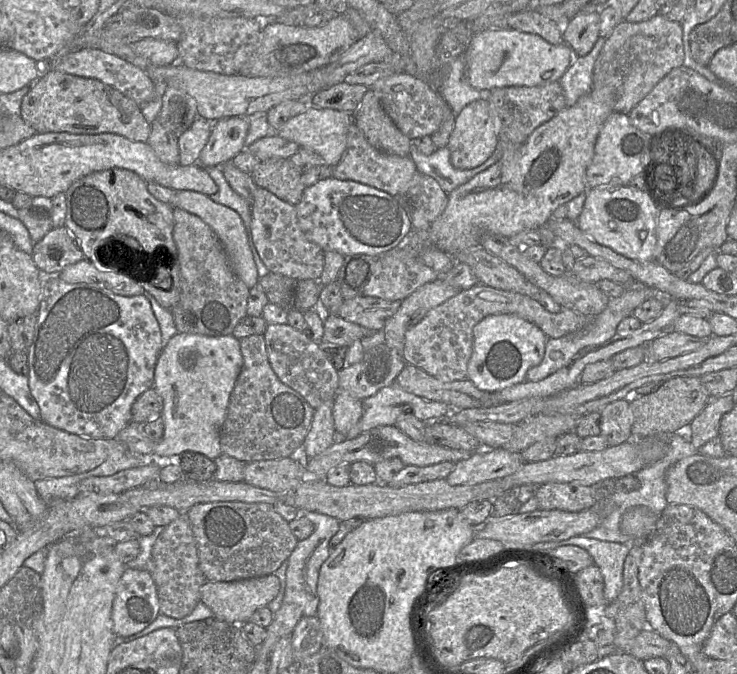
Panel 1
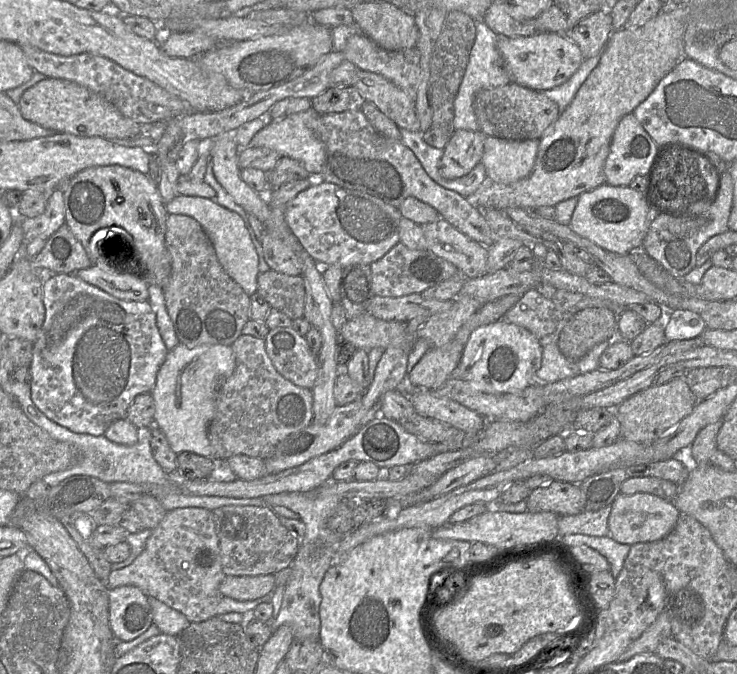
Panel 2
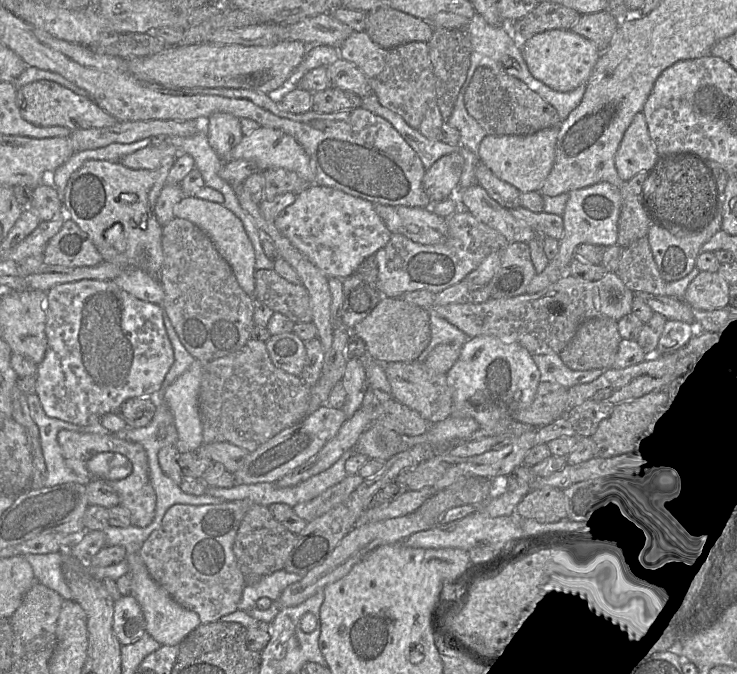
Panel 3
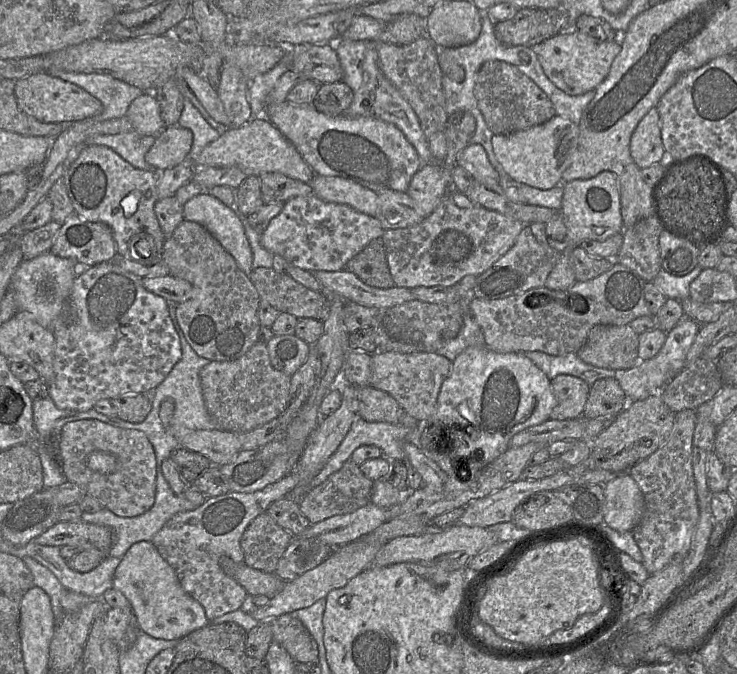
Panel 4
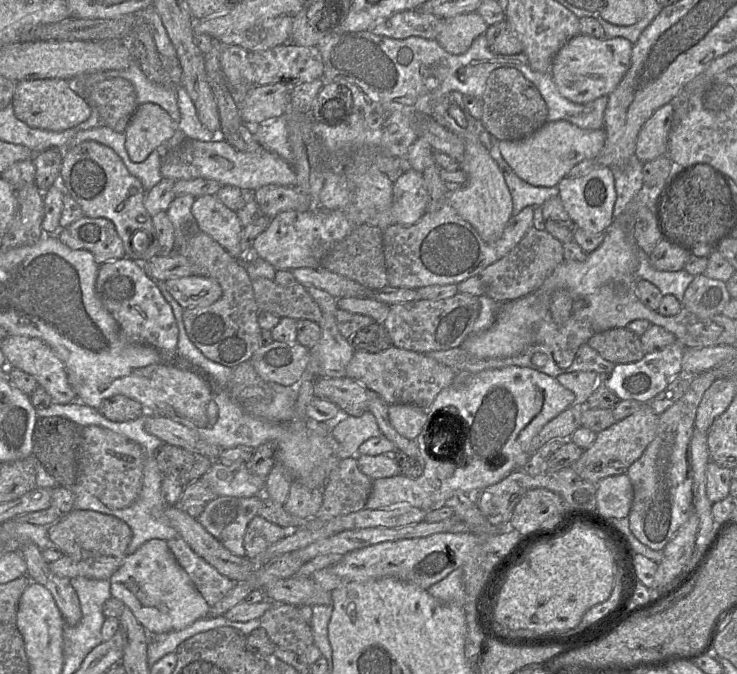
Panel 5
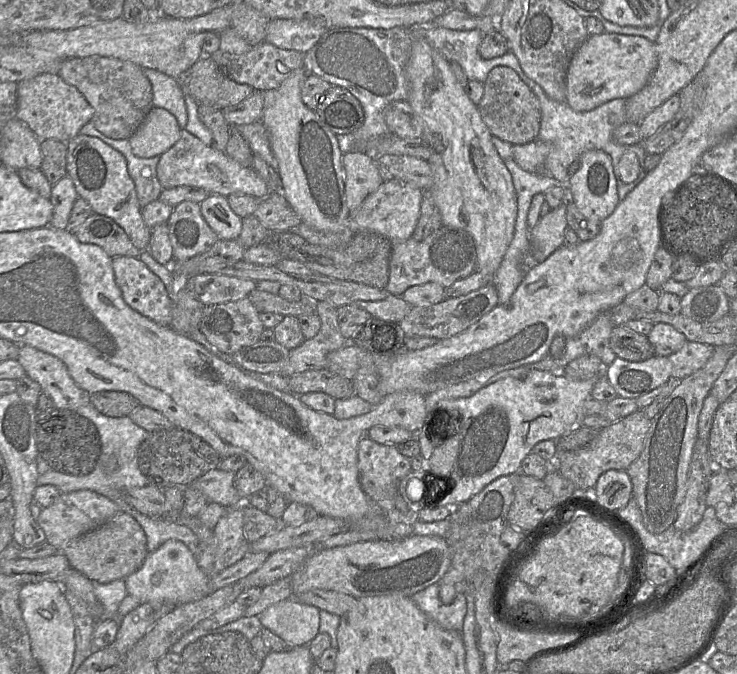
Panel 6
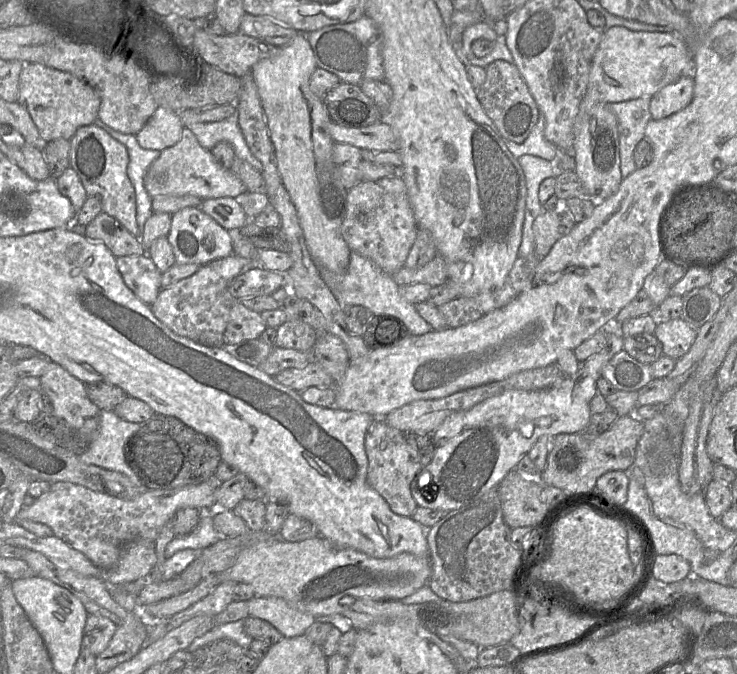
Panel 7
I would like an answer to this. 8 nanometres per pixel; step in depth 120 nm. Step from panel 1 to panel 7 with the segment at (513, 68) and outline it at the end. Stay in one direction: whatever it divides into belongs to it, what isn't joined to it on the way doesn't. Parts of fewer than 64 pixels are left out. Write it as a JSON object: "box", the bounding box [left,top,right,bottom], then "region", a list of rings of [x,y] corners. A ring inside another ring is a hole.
{"box":[579,27,694,113],"region":[[[624,27],[604,30],[592,59],[587,90],[579,106],[586,113],[598,103],[612,104],[652,97],[681,76],[692,74],[694,57],[687,42],[674,32],[631,31]]]}

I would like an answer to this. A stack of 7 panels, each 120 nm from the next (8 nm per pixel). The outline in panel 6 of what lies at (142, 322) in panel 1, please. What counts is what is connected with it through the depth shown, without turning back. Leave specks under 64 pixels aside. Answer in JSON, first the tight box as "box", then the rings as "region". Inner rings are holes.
{"box":[112,257,173,326],"region":[[[114,257],[112,267],[127,305],[159,325],[170,326],[173,300],[162,280],[139,257]]]}

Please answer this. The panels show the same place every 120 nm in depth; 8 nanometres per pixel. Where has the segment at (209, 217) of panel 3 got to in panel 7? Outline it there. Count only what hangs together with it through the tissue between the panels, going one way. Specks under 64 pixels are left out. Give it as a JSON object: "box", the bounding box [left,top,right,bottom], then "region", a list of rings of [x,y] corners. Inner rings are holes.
{"box":[200,197,248,231],"region":[[[232,197],[205,199],[200,208],[228,231],[237,231],[248,222],[239,200]]]}

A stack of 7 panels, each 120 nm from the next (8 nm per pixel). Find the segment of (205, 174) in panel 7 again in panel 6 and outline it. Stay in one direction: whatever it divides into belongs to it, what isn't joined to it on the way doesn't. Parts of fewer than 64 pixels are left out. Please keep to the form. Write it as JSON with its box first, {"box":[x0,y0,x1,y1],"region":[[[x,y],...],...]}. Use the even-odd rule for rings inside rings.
{"box":[156,128,271,199],"region":[[[185,128],[182,129],[179,140],[160,156],[156,171],[163,189],[193,186],[226,198],[231,194],[245,194],[257,199],[263,199],[271,192],[268,184],[252,167],[243,166],[230,158],[225,151],[204,144]]]}

